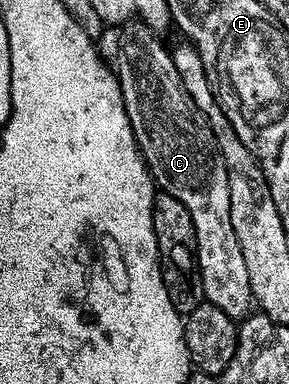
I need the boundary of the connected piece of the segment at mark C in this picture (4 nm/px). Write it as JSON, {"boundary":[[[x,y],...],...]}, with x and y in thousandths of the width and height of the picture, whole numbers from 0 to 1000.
{"boundary":[[[495,57],[446,60],[429,78],[415,94],[408,206],[429,284],[471,352],[471,375],[498,404],[498,422],[526,451],[543,492],[602,505],[602,516],[616,516],[616,526],[630,526],[630,536],[657,547],[657,568],[671,568],[678,669],[692,685],[709,784],[754,797],[754,807],[768,807],[768,818],[782,818],[799,833],[841,836],[875,810],[879,784],[865,755],[865,714],[851,714],[851,672],[837,672],[824,609],[810,609],[810,589],[796,581],[796,484],[782,422],[768,411],[747,352],[737,349],[720,310],[685,286],[671,255],[657,255],[595,159],[585,117],[567,117],[540,96],[550,91]]]}

